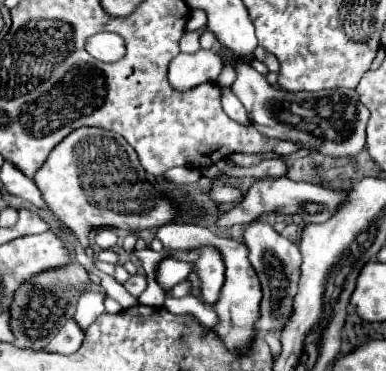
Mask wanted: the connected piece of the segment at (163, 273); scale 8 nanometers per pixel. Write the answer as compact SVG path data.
M164 258L156 268L156 282L164 290L164 294L168 294L176 284L186 280L190 270L192 270L192 264L188 264L188 262L178 262L174 258Z

